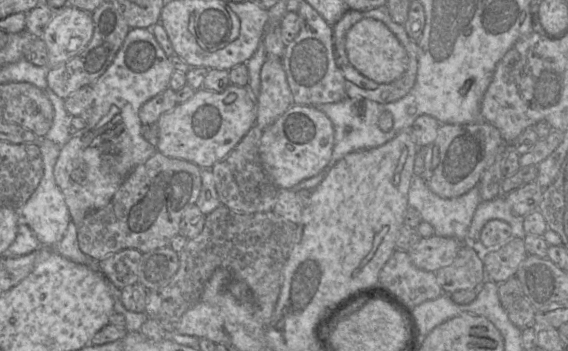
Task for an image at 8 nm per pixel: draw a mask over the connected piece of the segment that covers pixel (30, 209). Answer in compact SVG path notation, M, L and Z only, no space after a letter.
M45 137L38 140L38 146L42 154L44 174L38 187L19 212L22 221L34 232L41 247L55 248L64 237L71 220L64 195L54 177L54 166L60 154L61 146Z

